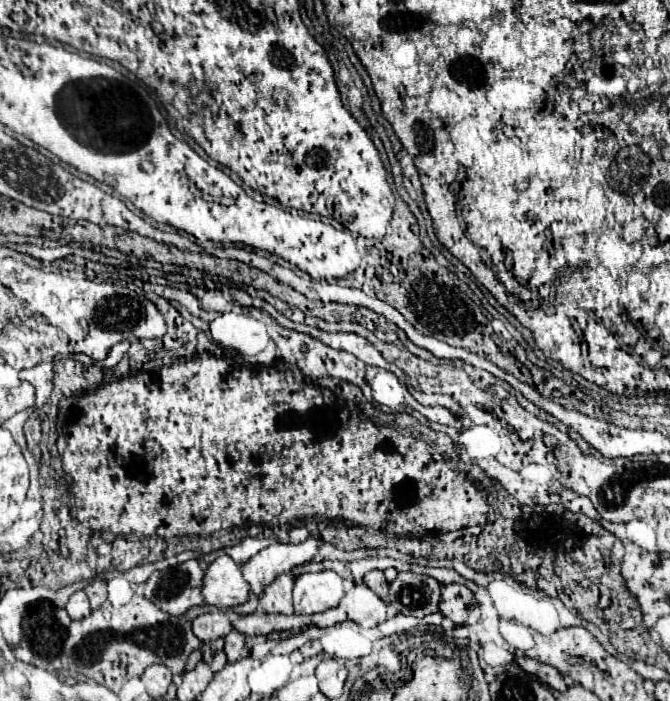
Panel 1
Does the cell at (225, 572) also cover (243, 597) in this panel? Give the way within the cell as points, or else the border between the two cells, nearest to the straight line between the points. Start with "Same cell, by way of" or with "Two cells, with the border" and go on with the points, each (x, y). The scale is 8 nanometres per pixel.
Same cell, by way of (236, 585)

